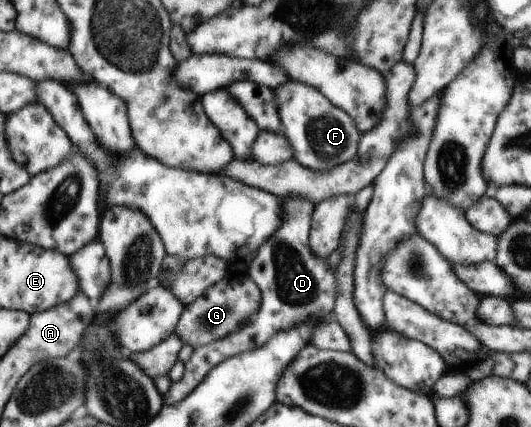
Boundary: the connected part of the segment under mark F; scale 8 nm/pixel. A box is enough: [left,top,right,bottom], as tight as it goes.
[273,80,361,171]

